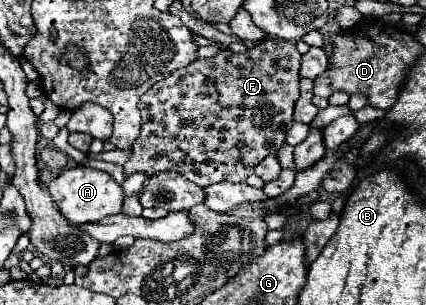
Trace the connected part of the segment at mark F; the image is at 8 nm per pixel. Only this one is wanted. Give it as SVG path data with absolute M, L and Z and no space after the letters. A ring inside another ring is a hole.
M266 37L256 49L248 49L242 55L222 49L212 59L196 59L192 65L170 73L164 81L152 85L138 101L142 131L132 145L132 157L124 165L124 175L130 177L136 171L144 171L152 177L160 171L176 171L200 187L228 179L234 183L246 181L264 157L276 155L284 145L284 137L292 125L294 103L300 95L298 69L298 49L290 41Z

